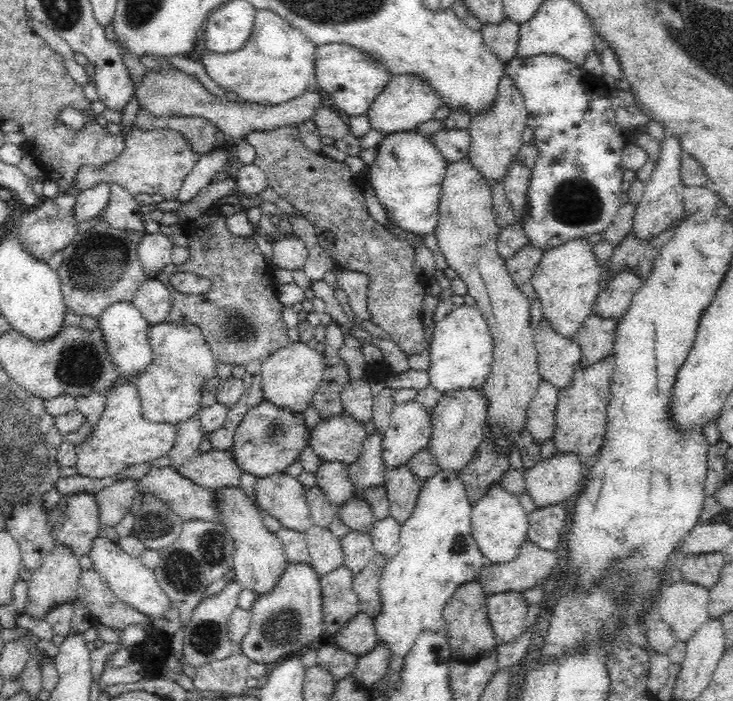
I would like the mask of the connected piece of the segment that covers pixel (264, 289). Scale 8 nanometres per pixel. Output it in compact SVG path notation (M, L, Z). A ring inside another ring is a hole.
M214 207L206 210L198 219L190 222L184 222L186 234L190 242L190 258L184 264L168 263L158 274L157 279L161 280L170 290L174 299L171 314L166 317L165 322L196 325L202 329L202 334L209 344L213 356L218 363L232 363L233 366L240 365L246 369L243 376L244 394L237 403L229 407L227 418L222 426L207 434L207 440L210 441L212 450L228 450L234 445L235 430L240 426L240 422L245 414L260 404L264 400L264 391L262 388L262 364L263 360L270 356L272 352L279 349L289 340L287 327L282 321L282 310L284 306L278 300L275 294L276 282L273 279L273 268L263 259L263 254L259 251L255 241L244 236L233 236L226 227L226 217ZM177 272L189 272L197 274L202 278L211 280L210 290L202 294L184 294L178 292L172 286L170 277Z

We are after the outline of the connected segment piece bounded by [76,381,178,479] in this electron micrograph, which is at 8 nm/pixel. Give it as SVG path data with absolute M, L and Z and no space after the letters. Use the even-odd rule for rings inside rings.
M135 381L114 385L106 392L106 396L105 410L95 428L95 432L93 432L94 434L88 436L88 440L84 441L84 444L82 442L82 444L76 445L76 451L78 451L78 460L76 460L78 474L95 479L116 476L116 474L124 472L126 468L136 466L136 464L151 463L153 460L164 458L164 456L168 456L168 454L172 452L176 445L176 428L178 426L166 423L156 423L144 418L140 394Z

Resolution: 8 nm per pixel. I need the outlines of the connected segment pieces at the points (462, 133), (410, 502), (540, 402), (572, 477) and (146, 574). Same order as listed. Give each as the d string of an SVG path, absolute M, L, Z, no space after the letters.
M445 128L431 134L438 151L450 163L469 160L471 136L469 128Z
M407 464L386 471L384 484L390 503L390 515L400 526L415 509L422 481Z
M541 377L537 391L526 411L526 427L532 437L543 444L556 433L556 406L559 400L558 387Z
M557 451L526 469L526 491L538 507L575 498L585 463L572 451Z
M96 536L94 542L92 542L90 553L91 560L93 560L92 567L100 572L104 579L108 580L110 589L122 602L135 608L152 621L156 618L162 618L170 610L173 604L172 600L160 587L155 572L146 568L139 558L126 554L116 542L101 536Z

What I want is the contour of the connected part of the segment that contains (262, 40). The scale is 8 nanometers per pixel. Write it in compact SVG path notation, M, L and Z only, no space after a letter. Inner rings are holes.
M256 10L254 30L244 48L224 54L207 50L202 56L208 75L218 85L236 92L239 100L264 106L282 104L307 90L317 89L315 62L316 45L271 10Z

